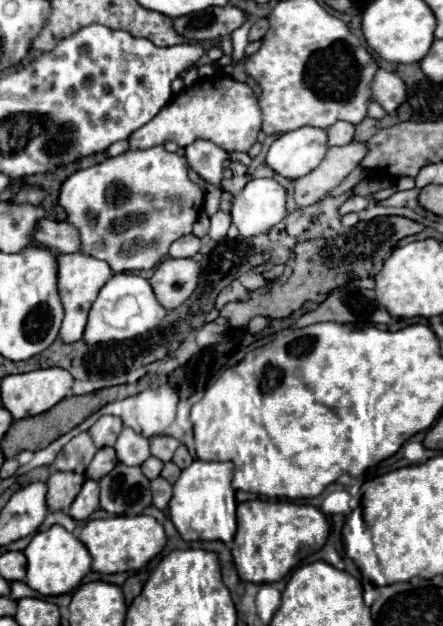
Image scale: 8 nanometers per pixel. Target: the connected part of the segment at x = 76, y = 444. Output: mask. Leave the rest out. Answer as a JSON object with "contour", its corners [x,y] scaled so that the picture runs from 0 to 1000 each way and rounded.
{"contour":[[[185,690],[176,696],[167,696],[126,728],[122,744],[135,754],[176,754],[190,757],[199,741],[208,738],[217,725],[217,712],[208,709],[199,690]]]}

